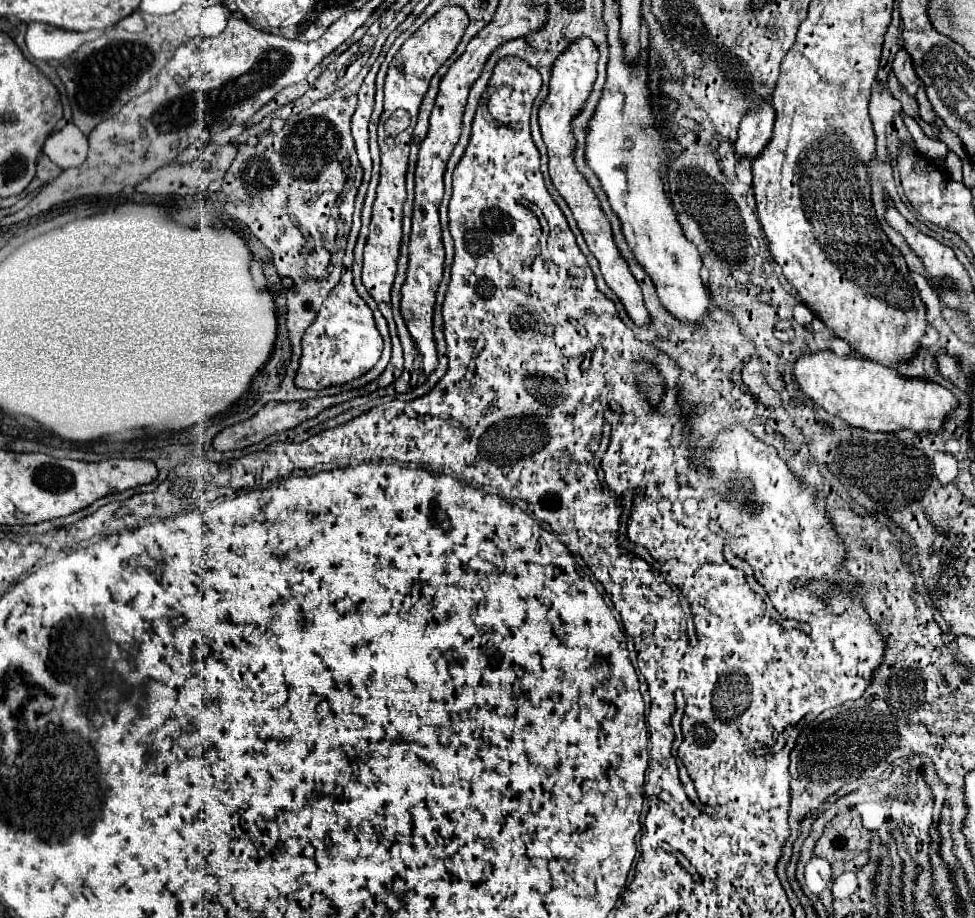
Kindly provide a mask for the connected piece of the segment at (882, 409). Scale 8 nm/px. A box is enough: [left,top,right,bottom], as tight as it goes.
[794,350,958,432]

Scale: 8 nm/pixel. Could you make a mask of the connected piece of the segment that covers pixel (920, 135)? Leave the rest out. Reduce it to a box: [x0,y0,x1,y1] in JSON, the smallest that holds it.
[904,116,948,160]

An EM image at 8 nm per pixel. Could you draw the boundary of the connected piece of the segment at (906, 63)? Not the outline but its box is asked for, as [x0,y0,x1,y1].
[892,48,918,96]

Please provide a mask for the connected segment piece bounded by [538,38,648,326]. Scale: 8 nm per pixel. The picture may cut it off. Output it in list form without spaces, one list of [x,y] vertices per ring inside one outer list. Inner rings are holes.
[[[582,38],[574,44],[570,44],[566,54],[558,56],[558,62],[554,64],[552,78],[550,78],[550,94],[546,96],[546,100],[544,100],[544,104],[540,106],[540,112],[538,112],[540,130],[542,130],[542,138],[544,138],[544,144],[548,148],[548,156],[550,156],[550,178],[554,182],[554,188],[568,202],[590,252],[600,262],[602,276],[604,276],[606,284],[620,296],[630,318],[640,326],[648,326],[648,310],[644,308],[644,302],[642,302],[642,290],[640,290],[634,274],[630,272],[626,260],[618,252],[618,246],[616,246],[614,236],[612,236],[612,226],[610,226],[606,214],[600,208],[600,200],[592,192],[584,174],[574,164],[576,140],[574,140],[574,134],[572,134],[572,120],[580,114],[584,102],[590,96],[590,90],[592,90],[594,80],[596,80],[598,56],[600,56],[598,48],[588,38]]]

